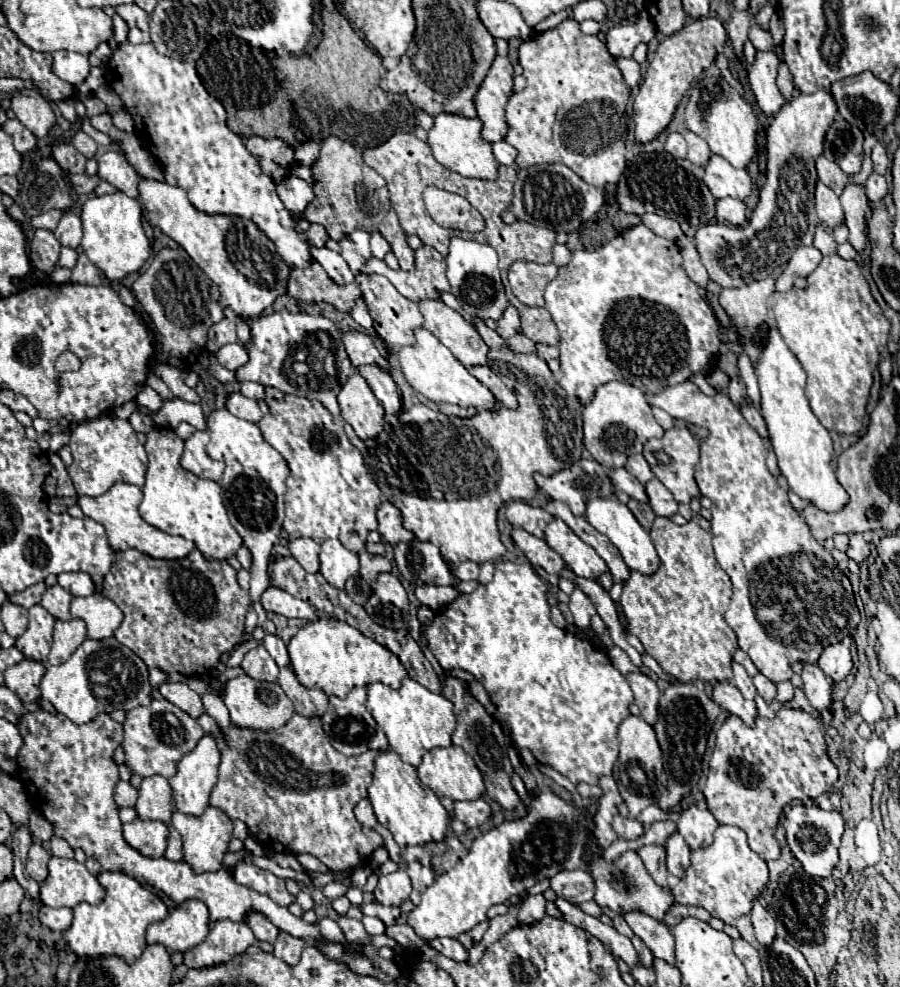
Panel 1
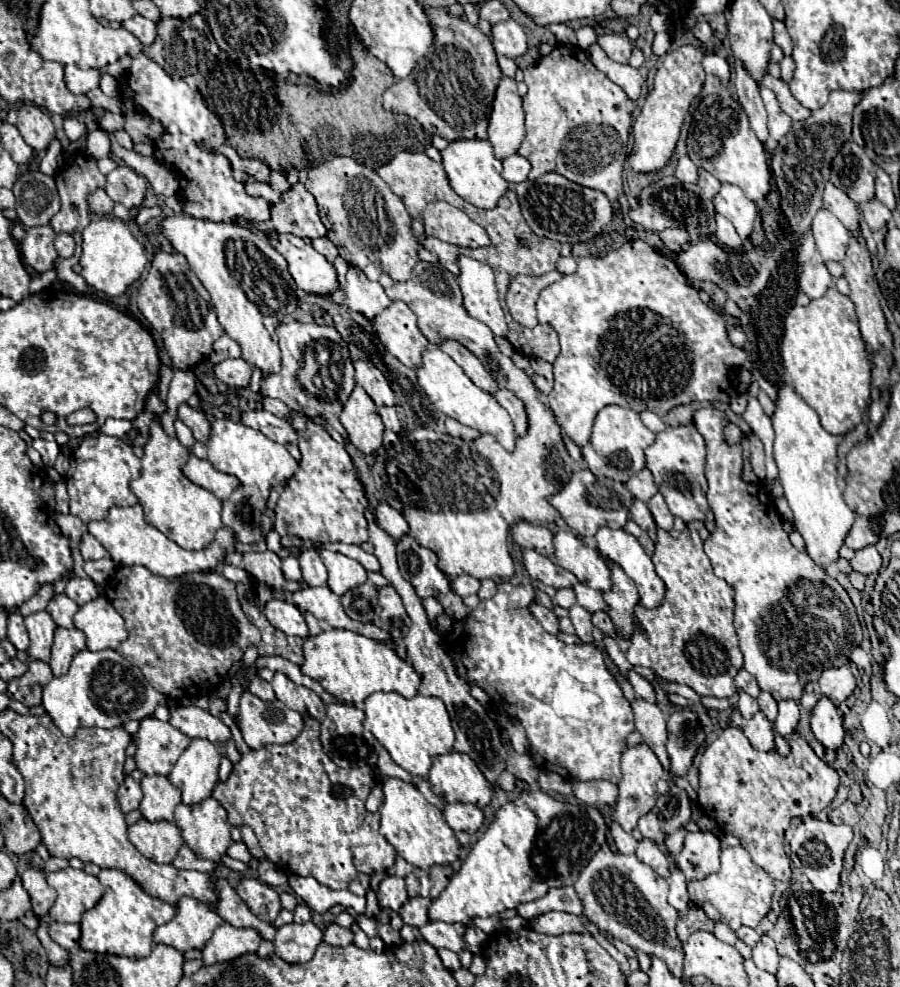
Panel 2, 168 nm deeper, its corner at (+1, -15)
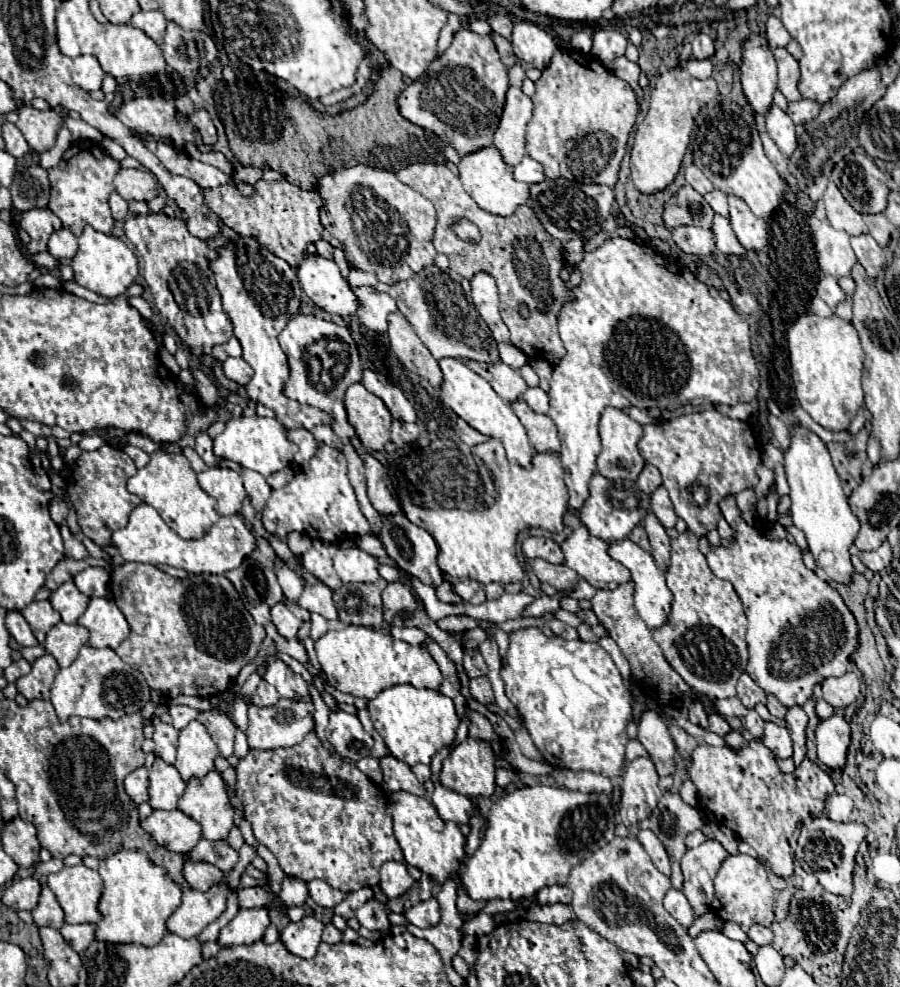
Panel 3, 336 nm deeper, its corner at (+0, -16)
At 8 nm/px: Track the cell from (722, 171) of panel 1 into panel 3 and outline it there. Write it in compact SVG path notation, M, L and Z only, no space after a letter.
M730 196L730 224L738 238L738 242L756 254L768 252L768 224L766 220L754 216L748 208L748 204L738 198Z

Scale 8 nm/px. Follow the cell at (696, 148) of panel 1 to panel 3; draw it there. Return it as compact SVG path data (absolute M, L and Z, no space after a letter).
M714 190L714 192L708 192L704 196L704 200L712 206L712 210L724 218L728 218L728 200L726 196L720 192L720 190Z

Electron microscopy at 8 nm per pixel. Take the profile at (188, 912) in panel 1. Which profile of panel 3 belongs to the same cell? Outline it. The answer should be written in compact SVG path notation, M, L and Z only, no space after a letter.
M222 880L212 884L206 892L196 888L184 888L182 904L174 910L168 920L168 930L180 938L198 936L210 922L214 922L226 910L228 882Z

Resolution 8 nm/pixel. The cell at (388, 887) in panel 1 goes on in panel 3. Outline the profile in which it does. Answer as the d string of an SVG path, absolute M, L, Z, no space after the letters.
M388 860L382 864L380 870L380 888L388 898L402 896L410 886L414 884L414 878L408 872L406 862Z

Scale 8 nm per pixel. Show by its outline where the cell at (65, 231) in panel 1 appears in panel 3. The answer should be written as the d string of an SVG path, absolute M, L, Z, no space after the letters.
M68 228L56 230L48 240L48 252L58 260L74 258L76 250L78 250L78 238Z

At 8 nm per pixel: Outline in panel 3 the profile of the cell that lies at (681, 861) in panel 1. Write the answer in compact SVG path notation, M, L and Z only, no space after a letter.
M670 890L664 898L664 908L684 926L688 928L692 922L694 922L694 912L686 900L686 896L680 892L680 890Z

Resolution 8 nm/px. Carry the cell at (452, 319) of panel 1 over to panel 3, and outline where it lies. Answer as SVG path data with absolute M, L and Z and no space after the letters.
M502 360L496 362L496 364L466 362L466 366L472 368L476 374L480 374L482 378L486 378L490 382L490 386L498 392L498 396L502 400L506 400L508 404L512 404L514 400L520 400L522 394L528 388L528 384L522 380L522 376L518 374L518 370L510 368Z

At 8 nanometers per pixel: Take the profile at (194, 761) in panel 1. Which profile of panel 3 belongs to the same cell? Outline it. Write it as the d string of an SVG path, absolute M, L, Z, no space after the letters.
M192 720L188 726L180 730L180 744L178 744L178 758L176 768L182 774L184 782L194 776L204 776L214 768L214 758L218 756L218 748L210 738L204 724Z

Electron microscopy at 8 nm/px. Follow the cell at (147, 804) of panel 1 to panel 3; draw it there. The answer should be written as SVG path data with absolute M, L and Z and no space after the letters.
M156 758L150 768L150 806L154 810L176 810L184 790L186 782L178 776L178 770L162 758Z

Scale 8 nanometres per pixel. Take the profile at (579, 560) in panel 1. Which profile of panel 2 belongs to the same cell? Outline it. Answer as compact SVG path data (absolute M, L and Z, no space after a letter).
M557 531L553 537L553 545L555 553L551 561L555 565L571 571L581 583L593 589L611 589L611 571L605 557L599 555L597 547L577 539L571 531Z

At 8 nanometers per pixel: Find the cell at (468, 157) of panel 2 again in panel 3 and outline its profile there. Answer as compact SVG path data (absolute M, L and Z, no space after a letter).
M488 146L478 152L472 152L468 156L462 156L458 170L460 170L460 180L462 180L464 190L486 212L492 212L498 216L510 216L518 206L522 206L530 200L530 186L514 180L514 176L512 176L514 168L502 160L502 154L494 146Z

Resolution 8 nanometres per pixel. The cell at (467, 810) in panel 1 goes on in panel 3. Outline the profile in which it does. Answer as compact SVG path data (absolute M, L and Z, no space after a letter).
M440 782L432 792L432 804L436 806L440 818L446 822L452 820L456 824L468 824L470 816L474 814L474 804L466 796L442 786Z

